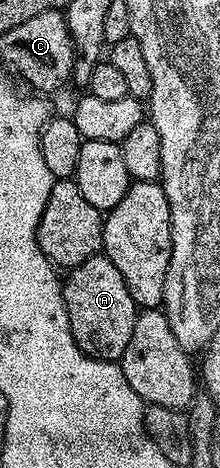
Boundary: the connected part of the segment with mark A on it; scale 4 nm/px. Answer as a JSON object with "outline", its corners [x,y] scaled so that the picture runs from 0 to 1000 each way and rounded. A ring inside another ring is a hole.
{"outline":[[[450,543],[314,575],[282,598],[282,635],[336,726],[377,756],[423,769],[550,771],[636,660],[600,628],[582,628],[582,611],[564,611],[545,577],[509,568],[500,553],[477,543]]]}

